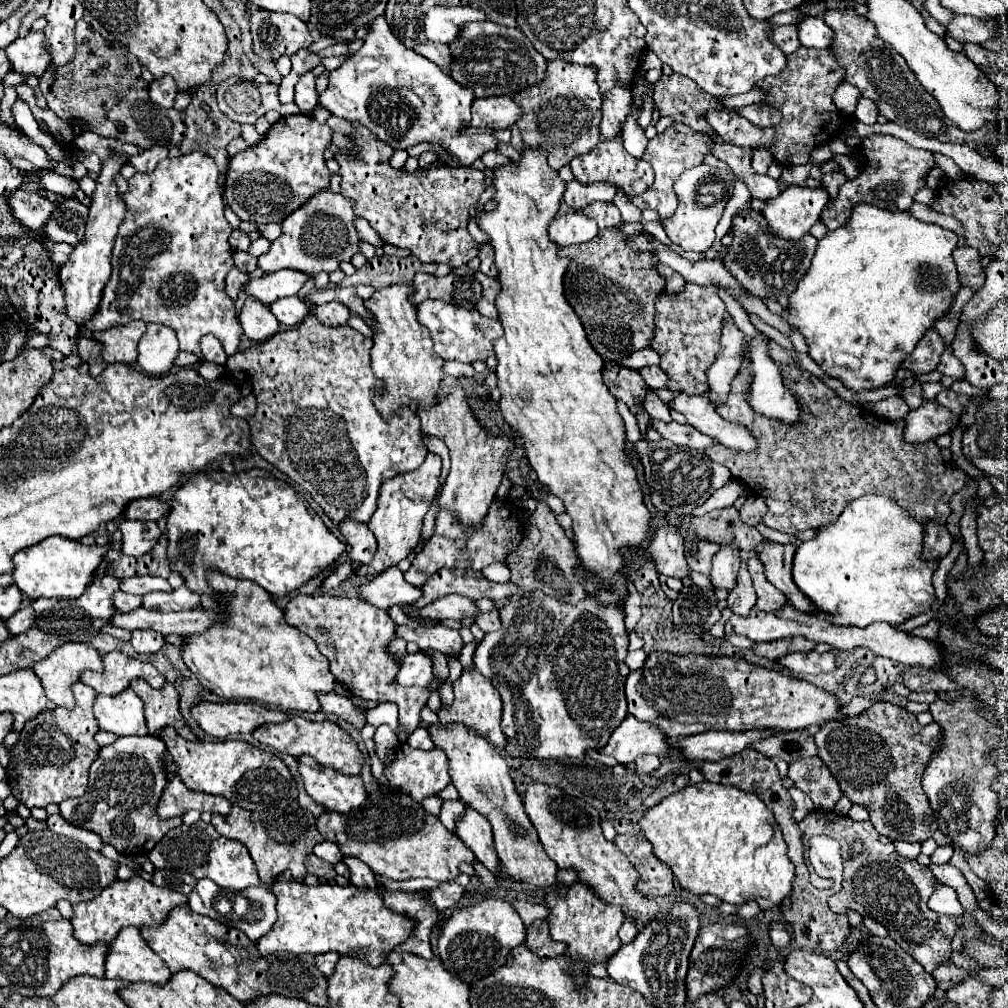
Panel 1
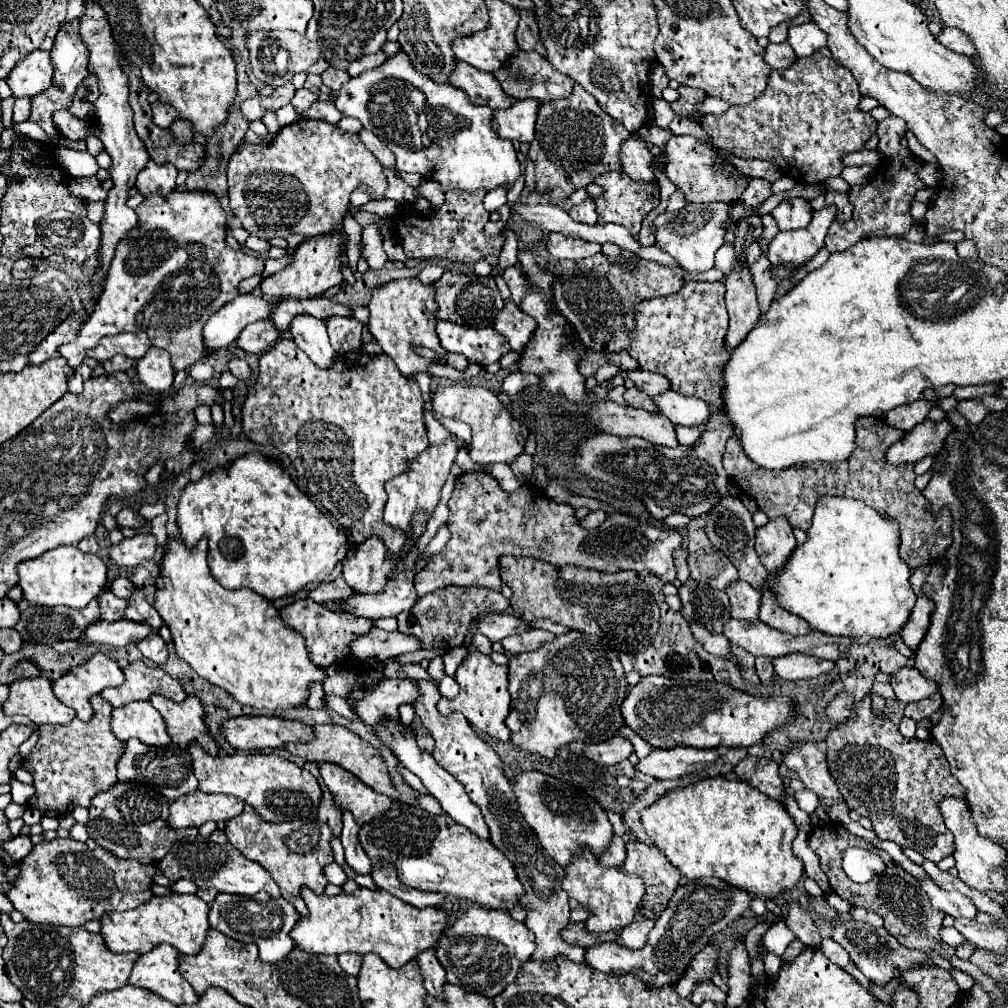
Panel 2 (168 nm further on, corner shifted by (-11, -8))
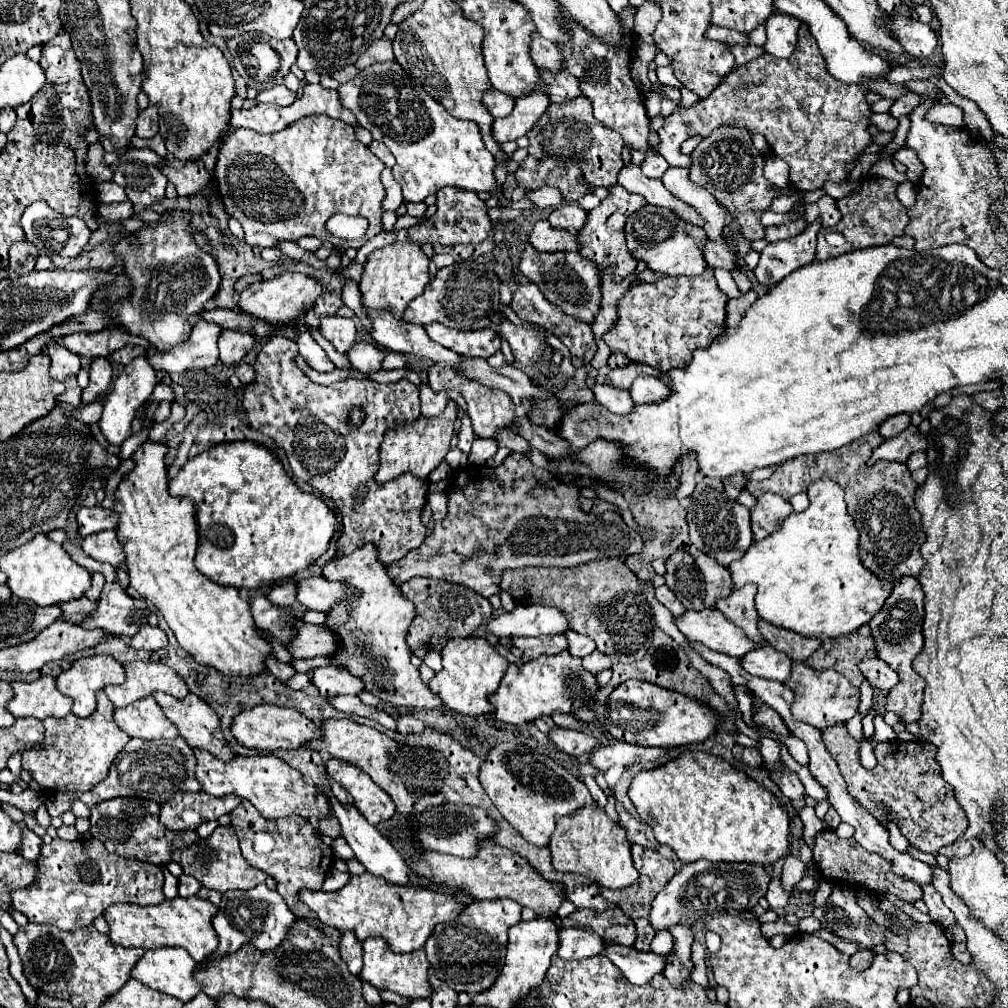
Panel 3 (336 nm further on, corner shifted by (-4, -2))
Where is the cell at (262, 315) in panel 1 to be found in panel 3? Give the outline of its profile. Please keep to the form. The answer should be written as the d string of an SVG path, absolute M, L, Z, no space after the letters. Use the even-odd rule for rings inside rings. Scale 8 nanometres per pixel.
M225 329L219 337L219 359L225 365L237 365L255 345L255 335L235 329Z

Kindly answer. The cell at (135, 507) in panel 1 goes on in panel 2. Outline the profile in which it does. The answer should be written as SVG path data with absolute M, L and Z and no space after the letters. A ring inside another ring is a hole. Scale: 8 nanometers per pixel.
M124 507L118 515L116 515L116 523L118 527L130 527L130 529L140 529L144 527L144 519L140 515L136 515L134 511L130 511L128 507Z

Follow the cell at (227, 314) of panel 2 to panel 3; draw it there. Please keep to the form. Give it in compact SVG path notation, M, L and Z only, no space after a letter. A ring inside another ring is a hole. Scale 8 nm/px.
M197 321L193 327L189 341L165 351L165 353L151 353L149 363L157 371L167 373L185 373L193 369L207 369L217 363L219 351L217 351L217 339L223 333L223 329L209 321Z

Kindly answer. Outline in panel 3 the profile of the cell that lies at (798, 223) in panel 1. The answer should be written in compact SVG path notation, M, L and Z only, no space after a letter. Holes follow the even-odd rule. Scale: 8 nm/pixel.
M815 219L797 237L769 243L761 251L759 265L753 271L757 281L767 287L773 287L795 269L811 263L815 259L815 241L819 229L821 219Z

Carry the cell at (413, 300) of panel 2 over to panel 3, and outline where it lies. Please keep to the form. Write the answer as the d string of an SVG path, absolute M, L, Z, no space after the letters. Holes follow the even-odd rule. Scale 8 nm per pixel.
M395 243L377 249L375 253L371 253L369 261L365 263L365 271L359 281L363 307L375 311L389 311L397 321L405 321L403 319L405 307L413 297L423 293L425 285L429 283L427 265L429 265L427 255L421 251L419 245L413 243Z

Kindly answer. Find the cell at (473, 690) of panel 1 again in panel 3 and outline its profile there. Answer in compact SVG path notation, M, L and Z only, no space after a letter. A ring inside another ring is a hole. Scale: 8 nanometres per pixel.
M465 637L465 639L453 639L445 645L441 651L443 657L443 671L435 673L435 677L429 681L429 687L433 693L437 693L443 703L463 715L479 717L493 713L493 705L489 701L489 695L497 691L509 661L495 653L495 649L483 639L483 637Z

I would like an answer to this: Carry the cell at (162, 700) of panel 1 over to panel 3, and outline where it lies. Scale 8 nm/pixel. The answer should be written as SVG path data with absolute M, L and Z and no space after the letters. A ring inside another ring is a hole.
M157 691L157 693L153 693L153 697L155 697L157 705L163 709L165 717L177 727L179 735L187 741L189 747L205 749L205 751L209 751L211 755L219 757L221 761L229 761L229 759L233 757L233 751L229 749L229 745L227 745L225 739L223 739L223 733L221 733L221 727L219 727L219 717L217 717L217 713L213 713L213 709L211 709L205 701L201 701L201 699L199 699L197 695L193 695L193 693L189 693L189 695L183 697L183 699L175 699L175 697L167 695L167 693Z

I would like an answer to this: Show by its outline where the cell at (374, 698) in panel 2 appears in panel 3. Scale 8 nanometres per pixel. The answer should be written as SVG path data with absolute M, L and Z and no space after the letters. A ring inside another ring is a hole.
M317 667L313 669L311 681L323 697L359 695L365 691L365 683L361 677L355 677L339 667Z

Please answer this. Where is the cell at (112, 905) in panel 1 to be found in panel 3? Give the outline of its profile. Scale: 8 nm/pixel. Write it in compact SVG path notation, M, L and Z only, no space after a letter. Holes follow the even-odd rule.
M197 895L193 897L175 897L165 899L159 905L111 905L111 909L105 911L105 919L109 925L109 939L113 945L121 947L141 947L141 949L157 949L157 947L183 947L187 953L197 961L205 961L219 945L215 929L211 925L213 913L217 913L217 907Z

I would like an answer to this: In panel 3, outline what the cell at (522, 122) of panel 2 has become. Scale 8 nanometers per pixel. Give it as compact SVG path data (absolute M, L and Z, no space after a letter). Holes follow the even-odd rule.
M533 91L529 95L523 95L515 101L513 111L507 117L499 117L493 121L493 137L497 143L505 141L517 141L523 137L541 117L541 113L547 109L549 97L543 91Z

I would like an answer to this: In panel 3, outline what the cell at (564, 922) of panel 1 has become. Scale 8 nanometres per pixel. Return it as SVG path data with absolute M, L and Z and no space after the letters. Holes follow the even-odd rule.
M579 809L569 817L557 817L557 829L551 837L549 849L553 857L553 869L559 873L579 873L599 887L625 889L637 883L639 873L631 861L631 843L619 823L613 823L603 809Z

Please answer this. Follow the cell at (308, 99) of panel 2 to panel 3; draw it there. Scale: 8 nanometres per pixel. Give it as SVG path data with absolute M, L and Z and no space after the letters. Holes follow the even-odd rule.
M275 85L273 89L265 89L265 91L261 91L257 95L257 101L261 101L261 103L277 103L281 107L291 105L295 99L297 99L297 93L293 93L285 85Z

